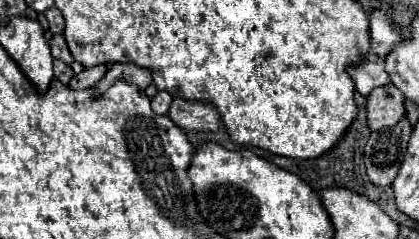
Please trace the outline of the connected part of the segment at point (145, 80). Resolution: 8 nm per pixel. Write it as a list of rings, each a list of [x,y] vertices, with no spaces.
[[[114,63],[108,67],[106,75],[96,83],[96,89],[106,91],[116,79],[124,83],[134,83],[140,89],[146,89],[152,83],[152,73],[146,67],[134,65],[134,63]]]

